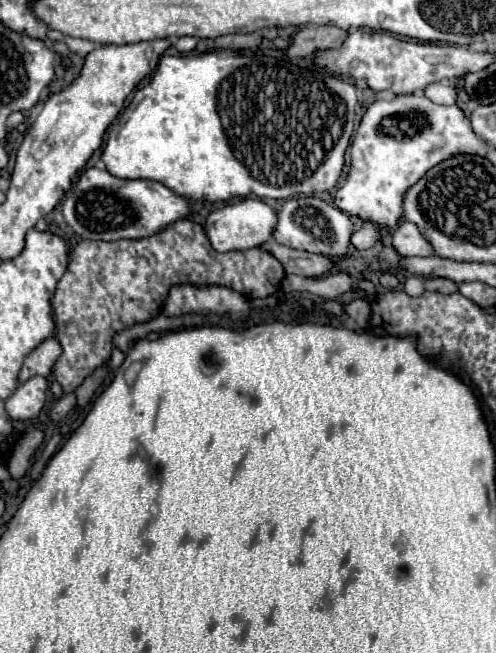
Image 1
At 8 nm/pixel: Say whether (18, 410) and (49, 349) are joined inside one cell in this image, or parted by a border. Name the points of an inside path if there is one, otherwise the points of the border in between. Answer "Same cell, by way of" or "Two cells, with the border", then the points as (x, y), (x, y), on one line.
Two cells, with the border (18, 384), (25, 383), (25, 381), (28, 381), (29, 379), (31, 379), (31, 377), (36, 376), (43, 376), (49, 379)

